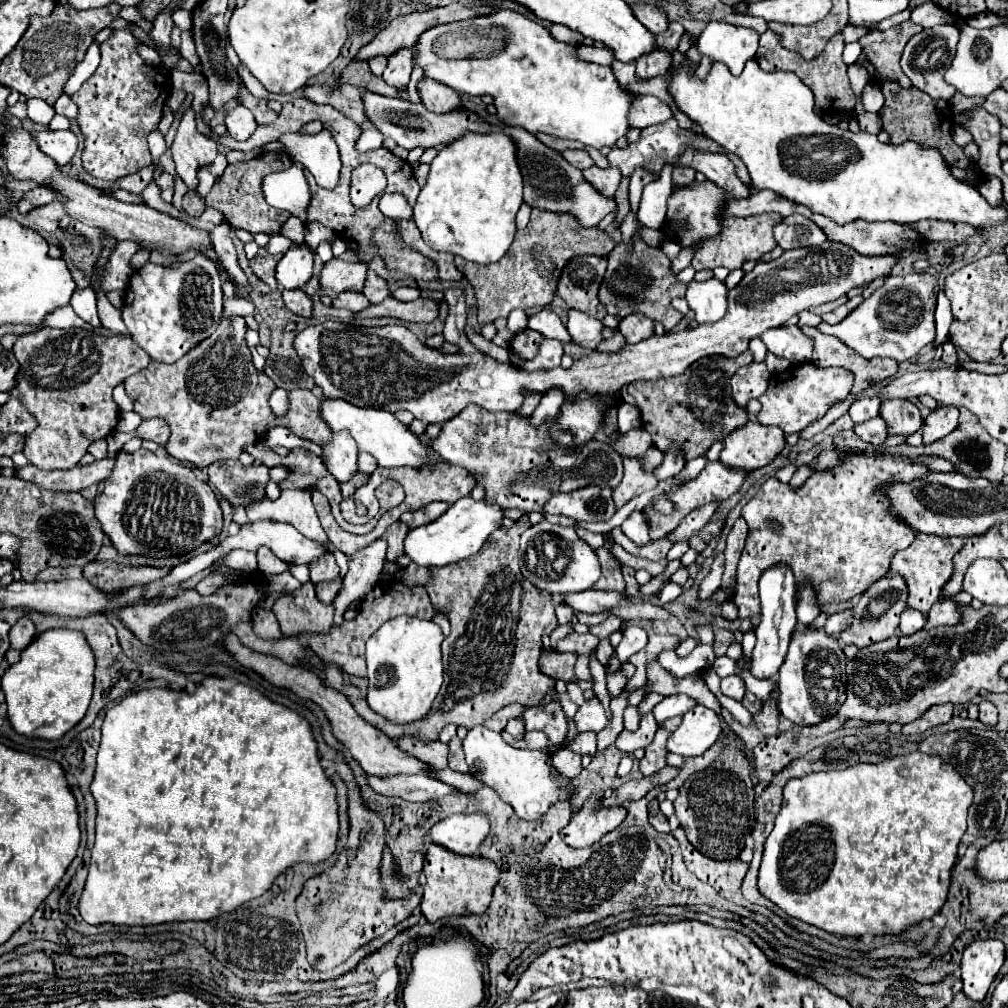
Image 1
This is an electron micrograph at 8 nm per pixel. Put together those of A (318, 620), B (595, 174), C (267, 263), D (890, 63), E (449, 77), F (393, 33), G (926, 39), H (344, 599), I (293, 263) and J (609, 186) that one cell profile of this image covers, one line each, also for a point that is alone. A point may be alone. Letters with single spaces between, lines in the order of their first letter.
A
B J
C
D
E
F
G
H
I

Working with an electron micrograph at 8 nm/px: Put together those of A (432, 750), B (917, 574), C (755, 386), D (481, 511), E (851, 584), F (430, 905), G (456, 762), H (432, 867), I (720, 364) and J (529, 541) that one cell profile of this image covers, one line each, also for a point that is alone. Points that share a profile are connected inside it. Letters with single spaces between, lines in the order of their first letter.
A
B
C
D
E
F H
G
I
J

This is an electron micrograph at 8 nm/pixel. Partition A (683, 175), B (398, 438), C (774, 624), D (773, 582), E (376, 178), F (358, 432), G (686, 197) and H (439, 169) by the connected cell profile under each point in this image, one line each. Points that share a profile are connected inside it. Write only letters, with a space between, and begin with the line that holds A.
A
B F
C D
E
G
H

